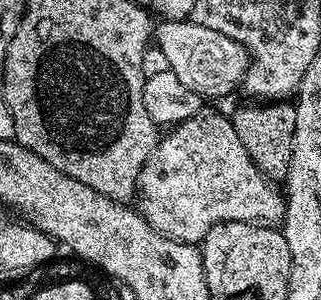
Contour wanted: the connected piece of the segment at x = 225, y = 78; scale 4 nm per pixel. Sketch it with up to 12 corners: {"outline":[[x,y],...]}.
{"outline":[[189,17],[156,27],[169,71],[210,101],[241,88],[243,43]]}

